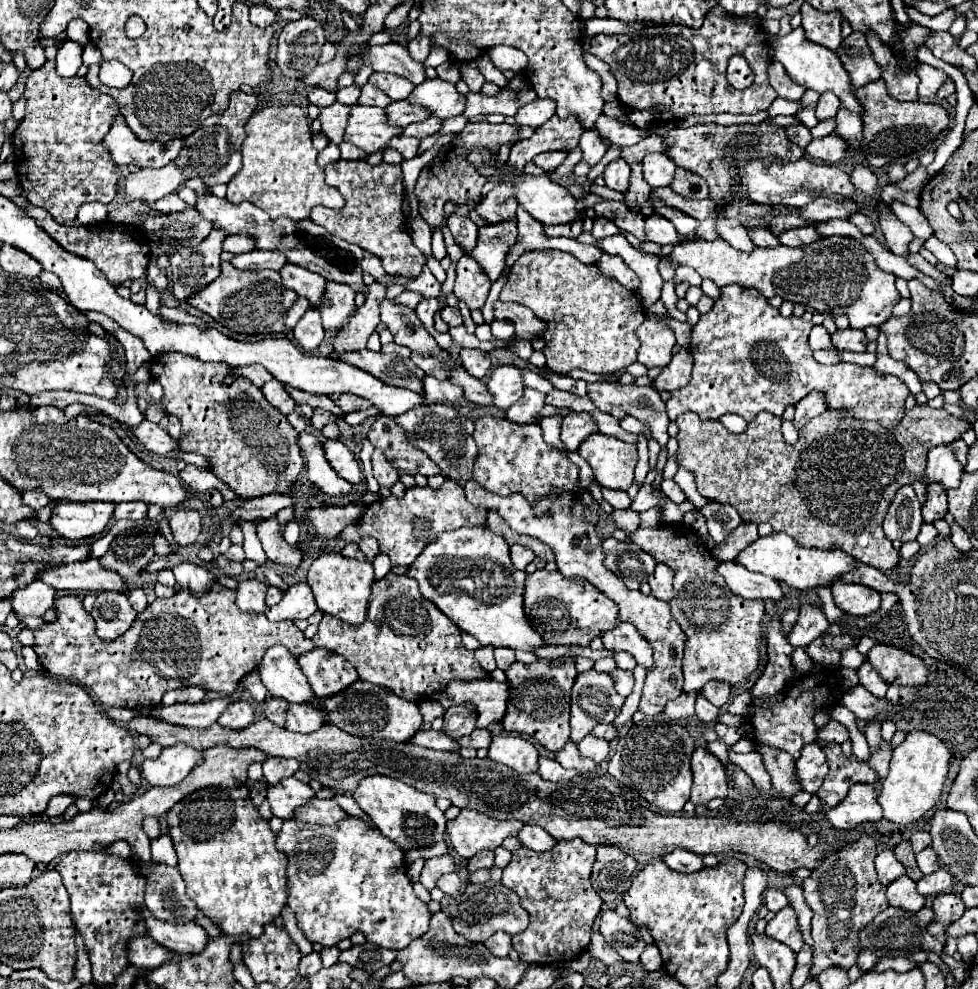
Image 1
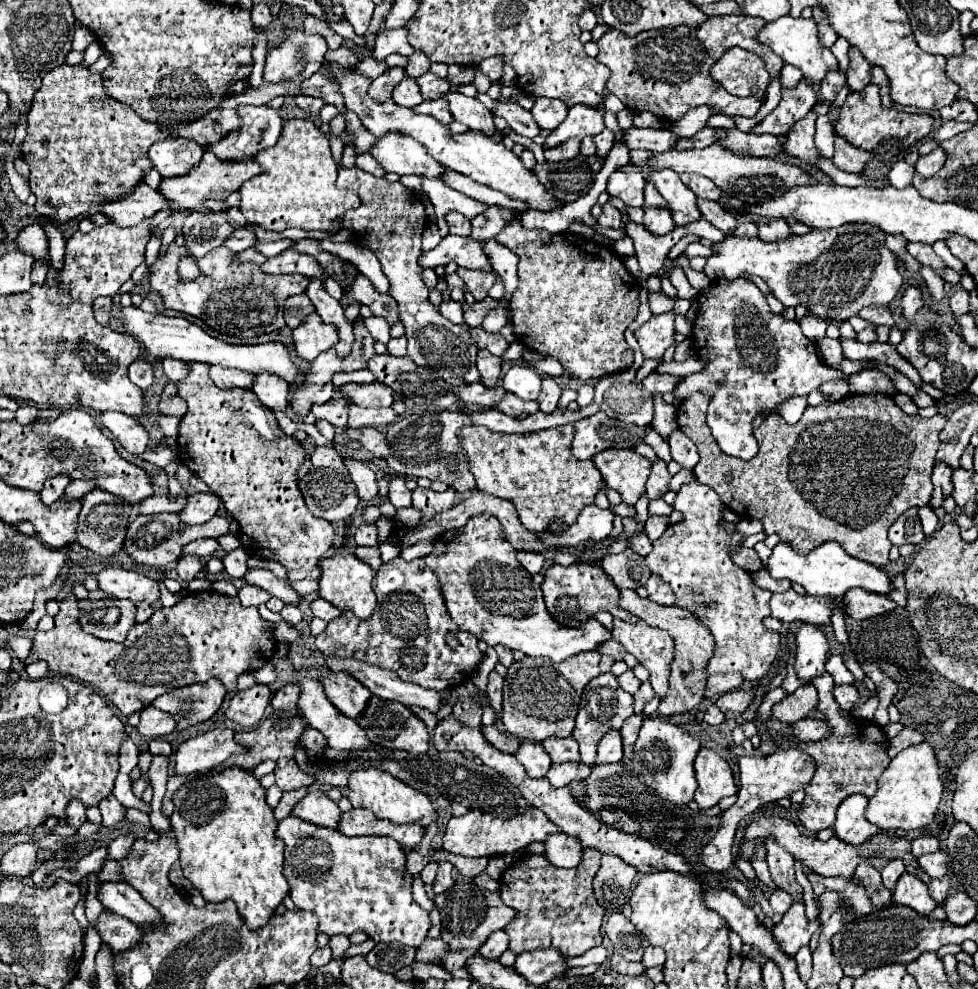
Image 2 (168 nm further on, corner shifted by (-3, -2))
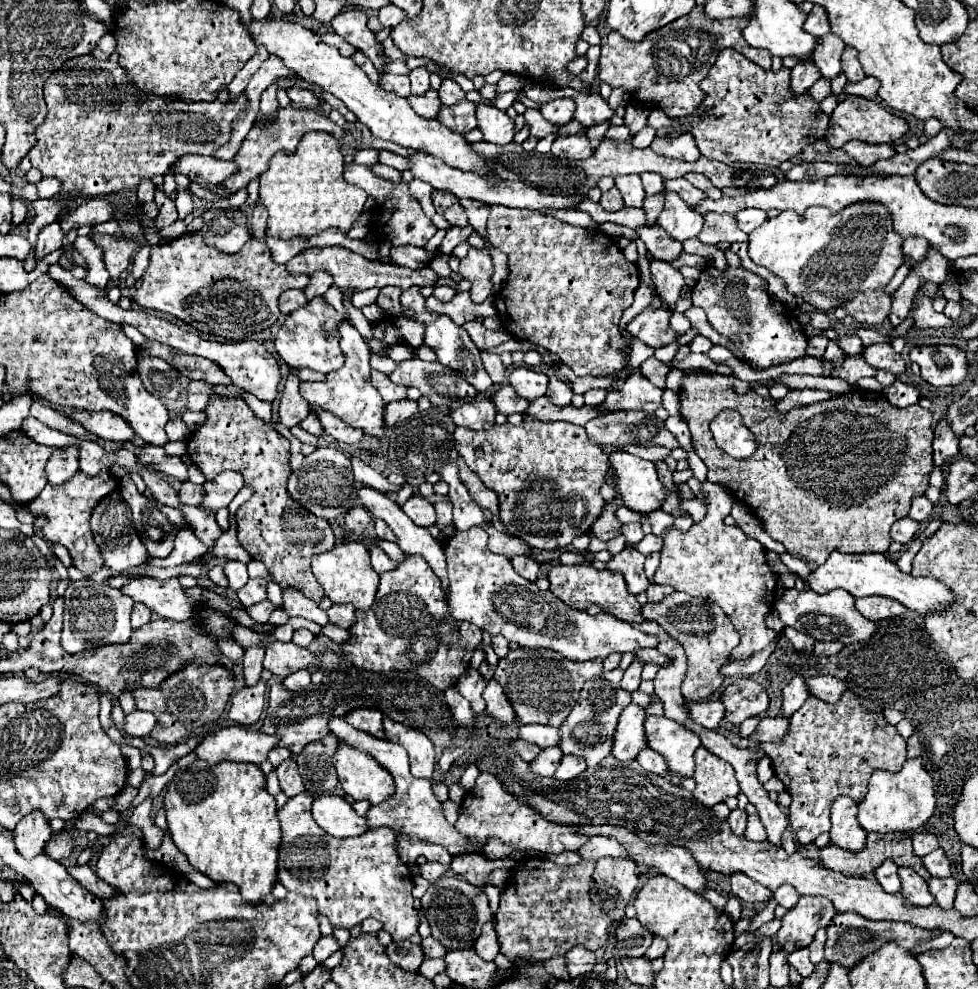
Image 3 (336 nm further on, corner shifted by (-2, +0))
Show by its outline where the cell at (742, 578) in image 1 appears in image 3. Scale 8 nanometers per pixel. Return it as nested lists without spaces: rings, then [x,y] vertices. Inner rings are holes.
[[[790,588],[782,596],[776,598],[774,610],[778,612],[780,620],[786,626],[796,628],[798,632],[810,634],[812,638],[820,642],[830,642],[830,640],[838,640],[842,644],[866,642],[876,630],[874,622],[866,620],[854,608],[854,596],[850,596],[846,590],[832,590],[826,594],[816,594],[816,592],[810,592],[810,588],[804,588],[804,590]]]

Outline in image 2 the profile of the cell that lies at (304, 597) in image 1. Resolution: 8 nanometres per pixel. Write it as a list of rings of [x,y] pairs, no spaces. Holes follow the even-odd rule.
[[[317,598],[315,602],[311,602],[311,610],[313,610],[313,614],[315,614],[317,618],[321,618],[321,620],[325,620],[325,622],[331,622],[331,620],[335,620],[335,618],[339,618],[339,616],[343,614],[343,610],[335,608],[333,604],[329,604],[329,602],[323,600],[323,598]]]

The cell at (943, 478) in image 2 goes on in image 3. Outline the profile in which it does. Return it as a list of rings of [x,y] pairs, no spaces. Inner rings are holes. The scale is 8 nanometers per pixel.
[[[942,418],[934,430],[932,448],[934,448],[934,464],[940,468],[944,468],[948,460],[952,460],[958,454],[958,438],[950,432],[946,418]]]

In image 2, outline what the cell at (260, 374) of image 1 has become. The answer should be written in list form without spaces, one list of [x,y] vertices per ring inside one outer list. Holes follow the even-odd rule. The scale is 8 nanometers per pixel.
[[[209,366],[209,376],[211,380],[227,390],[227,388],[251,388],[253,374],[247,374],[245,370],[235,370],[235,368],[223,368],[223,366]]]

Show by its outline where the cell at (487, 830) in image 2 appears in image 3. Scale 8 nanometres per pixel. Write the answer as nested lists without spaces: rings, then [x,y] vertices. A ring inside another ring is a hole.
[[[482,772],[476,780],[476,786],[466,794],[460,816],[454,824],[462,836],[468,840],[474,840],[474,844],[486,844],[490,838],[502,840],[506,846],[512,846],[516,850],[536,850],[536,852],[548,852],[548,854],[562,854],[562,852],[576,852],[584,842],[586,836],[578,834],[570,826],[562,824],[550,824],[546,818],[542,818],[534,808],[518,802],[510,792],[504,790],[504,786],[498,782],[496,776],[490,776],[490,772]]]

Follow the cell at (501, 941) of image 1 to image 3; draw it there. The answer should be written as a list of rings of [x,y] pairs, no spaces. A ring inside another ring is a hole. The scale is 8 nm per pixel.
[[[492,922],[482,928],[480,938],[474,942],[474,950],[476,950],[476,954],[478,954],[482,960],[494,960],[496,954],[500,952],[500,944],[498,944],[498,938],[496,938],[494,924],[492,924]]]

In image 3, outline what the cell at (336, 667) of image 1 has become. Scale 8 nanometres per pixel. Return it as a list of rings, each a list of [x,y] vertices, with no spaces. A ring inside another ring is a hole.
[[[356,708],[354,712],[348,712],[346,722],[352,724],[354,728],[368,732],[376,738],[384,738],[384,730],[382,730],[382,712],[378,712],[376,708]]]

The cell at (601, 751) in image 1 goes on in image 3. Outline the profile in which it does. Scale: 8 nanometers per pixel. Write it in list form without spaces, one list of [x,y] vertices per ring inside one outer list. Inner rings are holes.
[[[630,704],[624,708],[620,720],[618,720],[618,728],[614,732],[614,750],[612,756],[626,762],[626,760],[634,760],[636,754],[646,746],[646,738],[644,738],[644,710],[636,704]]]

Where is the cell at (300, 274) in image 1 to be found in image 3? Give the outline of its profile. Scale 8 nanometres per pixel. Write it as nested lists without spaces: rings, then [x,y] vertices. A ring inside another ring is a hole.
[[[342,320],[342,324],[338,324],[338,336],[340,336],[340,348],[346,358],[344,366],[330,372],[324,382],[302,382],[300,394],[312,406],[326,408],[328,412],[332,412],[346,424],[350,424],[354,428],[362,428],[366,434],[380,438],[384,432],[384,422],[382,422],[384,402],[382,402],[380,394],[376,392],[376,388],[370,384],[370,370],[372,370],[368,364],[370,350],[366,348],[364,338],[358,334],[358,330],[348,320]]]

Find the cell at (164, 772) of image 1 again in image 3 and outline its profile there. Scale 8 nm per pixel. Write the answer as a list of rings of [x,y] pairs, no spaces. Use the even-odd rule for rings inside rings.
[[[226,726],[208,734],[194,748],[194,754],[198,760],[208,762],[210,766],[228,760],[250,762],[258,766],[266,760],[266,754],[276,746],[276,742],[276,736],[268,736],[260,730],[248,730],[244,726]]]

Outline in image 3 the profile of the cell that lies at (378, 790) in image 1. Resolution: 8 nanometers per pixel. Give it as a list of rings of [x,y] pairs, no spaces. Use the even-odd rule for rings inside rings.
[[[340,746],[334,756],[334,768],[344,792],[356,802],[368,800],[372,806],[378,806],[396,790],[390,772],[366,752]]]

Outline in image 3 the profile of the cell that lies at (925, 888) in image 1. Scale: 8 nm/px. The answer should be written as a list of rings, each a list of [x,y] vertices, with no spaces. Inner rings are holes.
[[[930,878],[928,886],[940,908],[944,908],[944,910],[952,908],[952,902],[956,896],[956,886],[958,886],[954,878]]]

